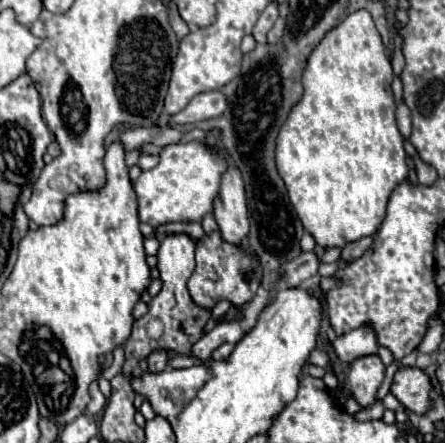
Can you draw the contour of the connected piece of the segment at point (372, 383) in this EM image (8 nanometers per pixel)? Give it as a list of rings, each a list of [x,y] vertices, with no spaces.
[[[367,355],[351,363],[349,369],[349,387],[353,399],[365,409],[375,403],[377,389],[385,377],[385,365],[377,355]]]

